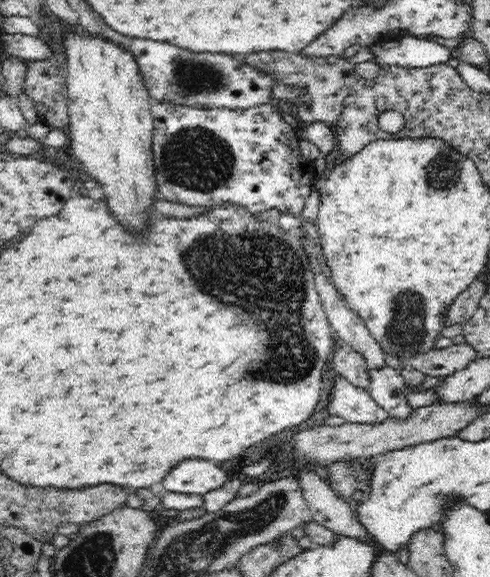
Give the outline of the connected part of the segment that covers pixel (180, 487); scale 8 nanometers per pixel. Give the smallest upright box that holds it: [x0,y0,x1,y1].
[162,458,228,495]

